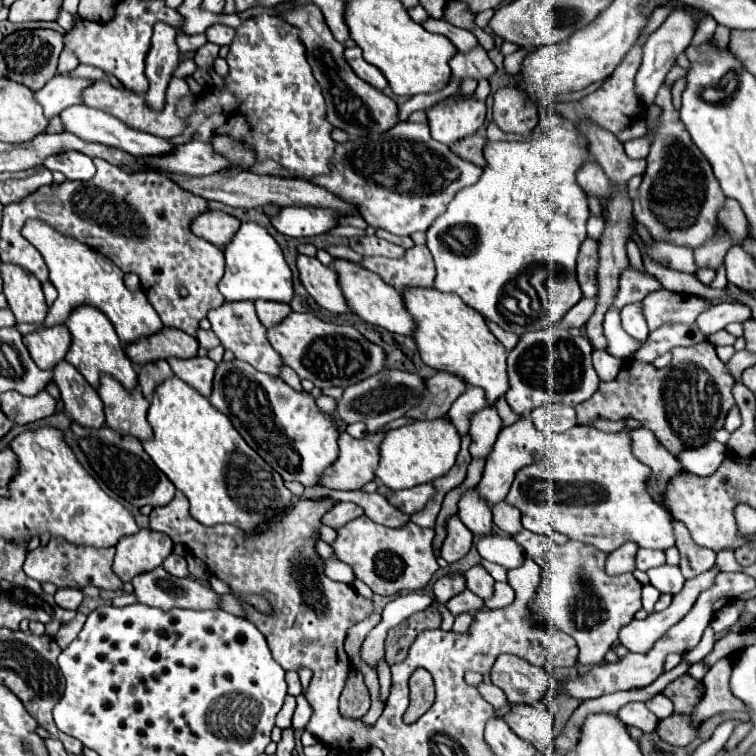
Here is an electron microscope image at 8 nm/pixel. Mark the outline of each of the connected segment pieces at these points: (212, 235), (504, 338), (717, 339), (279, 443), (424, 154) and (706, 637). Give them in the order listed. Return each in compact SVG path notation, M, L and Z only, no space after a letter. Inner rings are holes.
M205 211L201 213L193 223L191 231L209 243L217 245L219 249L227 247L235 235L235 231L241 227L241 221L233 215L227 215L223 211Z
M485 319L485 323L489 325L489 331L503 343L503 347L507 349L507 351L511 351L513 347L515 347L515 343L517 343L517 335L513 335L513 333L509 333L509 331L503 331L501 327L497 327L497 323L489 323L489 319Z
M724 329L710 335L708 338L714 346L734 345L736 338Z
M233 359L217 365L209 401L217 411L231 419L247 445L255 449L285 481L299 481L305 487L319 485L325 467L331 467L337 461L337 439L341 435L337 421L341 419L323 413L311 393L295 391L283 379L265 375L245 361ZM271 415L275 429L285 437L271 437Z
M403 121L383 135L353 137L335 147L331 173L309 179L345 201L357 205L369 225L383 227L395 235L427 231L445 213L457 189L473 185L481 177L481 167L451 153L429 135L427 123Z
M709 625L709 627L705 629L705 633L703 633L701 643L699 643L689 655L685 655L683 659L689 661L689 663L697 663L697 661L701 661L701 659L713 649L713 637L715 637L715 631L713 631L713 627Z

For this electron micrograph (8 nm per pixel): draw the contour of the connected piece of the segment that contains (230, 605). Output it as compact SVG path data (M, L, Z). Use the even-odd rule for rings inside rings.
M224 594L219 596L219 608L227 611L233 615L244 618L243 609L240 603L229 594Z

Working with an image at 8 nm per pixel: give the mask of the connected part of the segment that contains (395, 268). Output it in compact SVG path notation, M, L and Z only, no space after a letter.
M415 245L407 249L403 259L365 257L361 265L377 273L385 283L393 285L397 291L401 291L407 285L433 287L435 279L433 257L429 255L429 249L425 245Z

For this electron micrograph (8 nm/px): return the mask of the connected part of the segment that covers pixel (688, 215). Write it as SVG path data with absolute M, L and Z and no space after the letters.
M663 85L659 89L655 103L663 109L661 127L647 155L643 183L633 199L633 217L649 229L649 235L655 241L697 249L709 241L709 227L717 227L719 233L721 223L717 215L725 203L725 197L717 181L707 183L707 175L713 175L713 171L709 161L693 143L687 127L681 123L679 113L673 109L669 87Z

